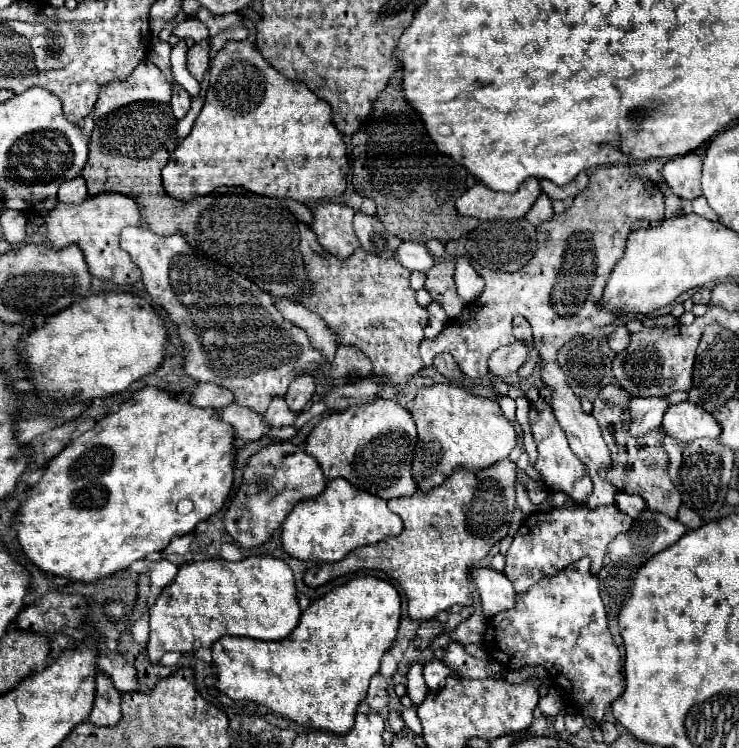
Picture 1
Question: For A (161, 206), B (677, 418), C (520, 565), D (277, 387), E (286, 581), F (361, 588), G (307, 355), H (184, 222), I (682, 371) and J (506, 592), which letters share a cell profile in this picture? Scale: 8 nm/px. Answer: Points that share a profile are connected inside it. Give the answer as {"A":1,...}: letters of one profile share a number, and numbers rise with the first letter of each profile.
{"A":1,"B":2,"C":3,"D":4,"E":5,"F":6,"G":4,"H":1,"I":7,"J":8}

